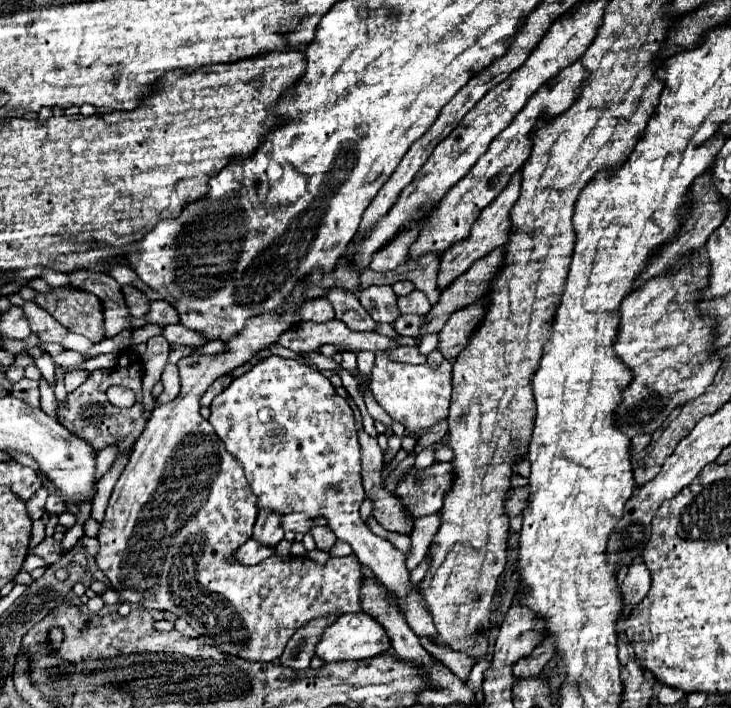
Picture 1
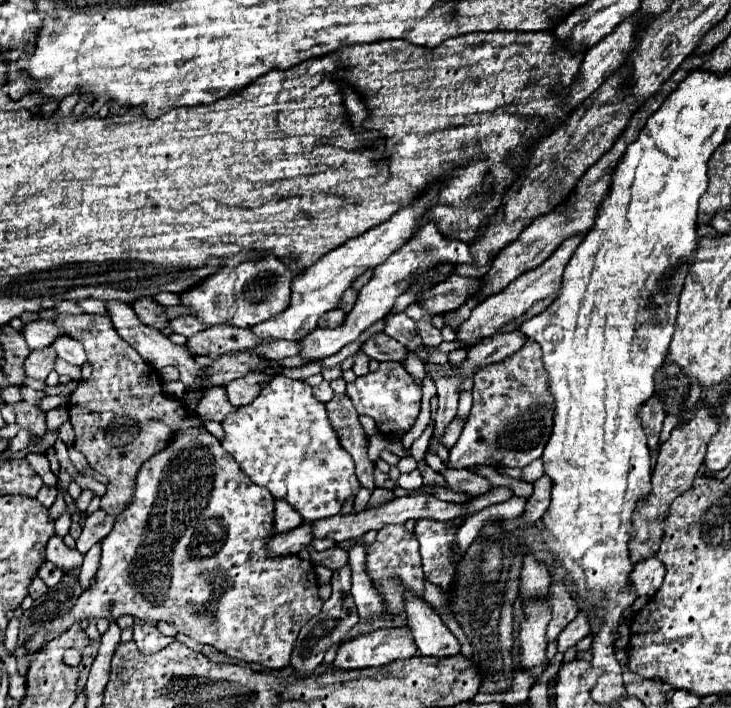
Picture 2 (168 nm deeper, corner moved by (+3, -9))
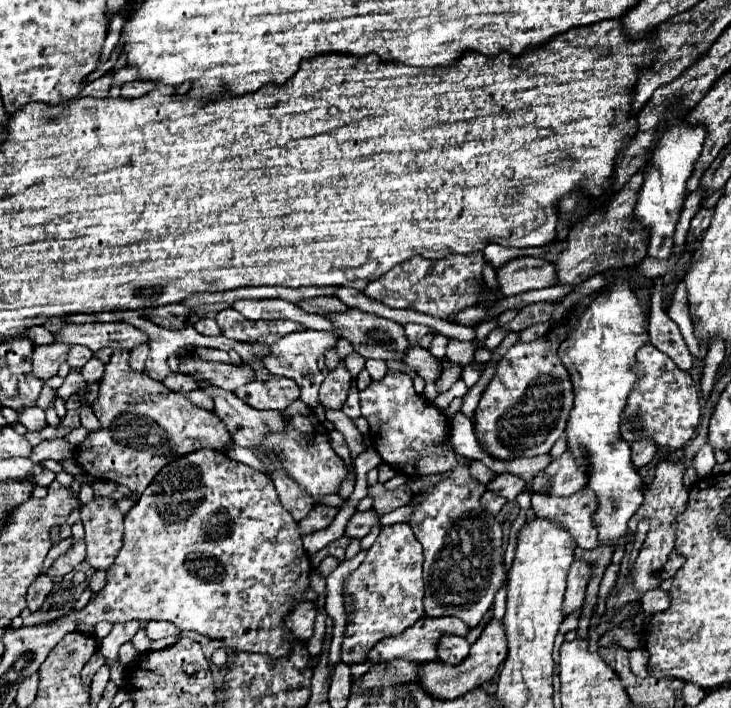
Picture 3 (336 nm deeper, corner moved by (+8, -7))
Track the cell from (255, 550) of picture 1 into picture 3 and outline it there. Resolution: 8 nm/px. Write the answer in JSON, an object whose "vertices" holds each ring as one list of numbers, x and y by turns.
{"vertices":[[317,504,317,506,309,512,309,516,299,522,301,534,309,534,309,532,315,532,315,530,327,528,327,526,333,522,333,518,337,516,337,512,339,512,339,508]]}

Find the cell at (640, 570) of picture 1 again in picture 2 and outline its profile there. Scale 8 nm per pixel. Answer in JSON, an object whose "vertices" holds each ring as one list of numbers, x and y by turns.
{"vertices":[[646,558,640,560,638,564,634,564,634,570,630,572,630,588,634,588,634,592,638,596,652,596,664,578,664,566,660,566,660,562,656,558]]}

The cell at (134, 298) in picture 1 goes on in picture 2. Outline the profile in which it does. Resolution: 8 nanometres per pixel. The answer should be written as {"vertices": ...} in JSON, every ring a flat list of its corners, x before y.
{"vertices":[[140,298,140,300,134,300,130,306,132,306,132,310,136,312,136,316,140,318,142,324,146,324,146,326,150,326,150,328,156,328,156,330,166,328,168,316,166,316,166,312,162,310,162,306,156,304,154,300,150,300,150,298]]}

